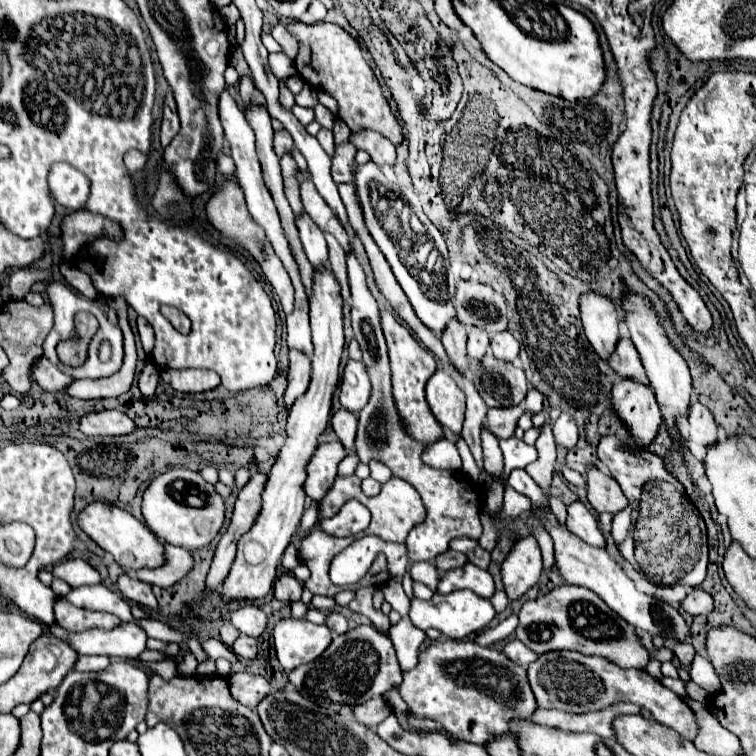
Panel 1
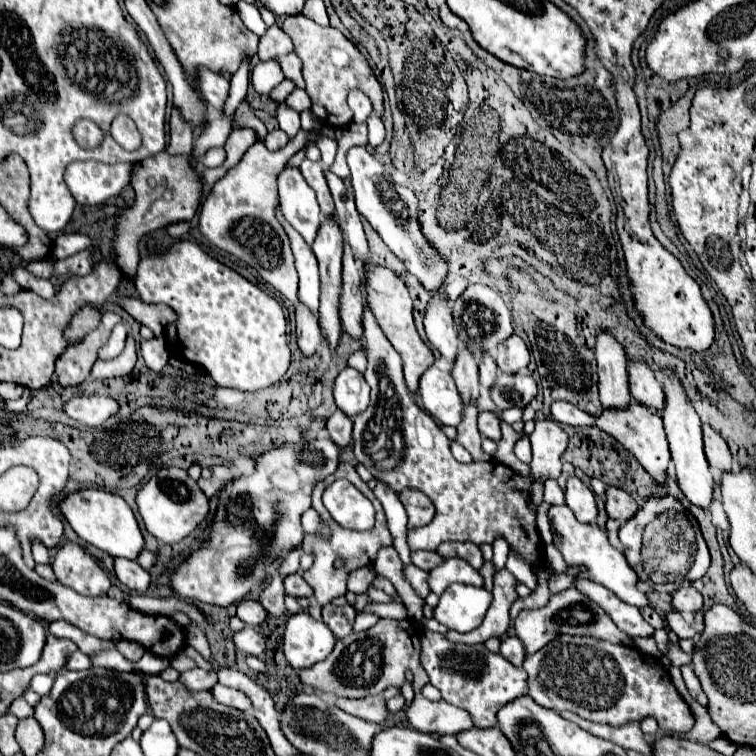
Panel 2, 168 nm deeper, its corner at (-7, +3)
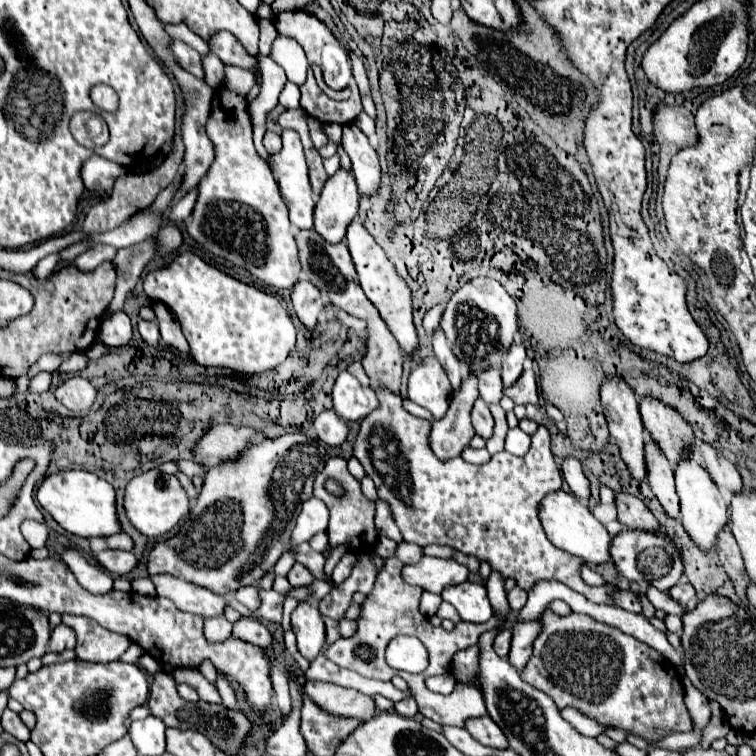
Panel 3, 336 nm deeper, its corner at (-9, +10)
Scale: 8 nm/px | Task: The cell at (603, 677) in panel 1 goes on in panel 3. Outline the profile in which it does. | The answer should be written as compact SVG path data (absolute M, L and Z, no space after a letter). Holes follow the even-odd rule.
M547 608L541 614L541 632L533 642L533 656L529 658L521 678L537 690L545 692L559 708L577 708L581 714L587 714L599 724L643 736L649 744L673 732L693 730L689 710L683 702L683 686L675 666L651 646L623 634L621 630L615 630L613 626L603 626L587 614L571 612L569 616L557 616Z

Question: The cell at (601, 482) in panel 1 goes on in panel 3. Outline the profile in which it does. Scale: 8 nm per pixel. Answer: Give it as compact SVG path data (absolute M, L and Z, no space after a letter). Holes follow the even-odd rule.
M617 494L615 498L619 522L629 530L645 530L645 532L661 532L657 518L651 510L631 494Z

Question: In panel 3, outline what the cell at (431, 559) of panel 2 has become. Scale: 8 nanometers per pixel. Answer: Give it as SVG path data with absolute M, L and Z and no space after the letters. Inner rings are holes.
M401 542L401 544L397 546L397 550L395 550L395 556L397 556L403 564L415 564L415 562L421 560L423 552L421 552L421 548L415 546L415 544Z

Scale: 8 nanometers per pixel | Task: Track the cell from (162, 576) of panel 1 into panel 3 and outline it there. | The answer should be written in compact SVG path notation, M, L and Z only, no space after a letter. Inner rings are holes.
M123 532L113 534L113 536L107 536L103 540L107 542L109 548L121 548L121 550L131 550L133 548L133 540L127 534L123 534Z

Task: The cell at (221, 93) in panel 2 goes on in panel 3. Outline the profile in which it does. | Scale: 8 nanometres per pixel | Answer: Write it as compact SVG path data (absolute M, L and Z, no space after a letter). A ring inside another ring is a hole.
M171 38L171 44L169 44L169 50L173 52L177 64L191 72L193 76L197 78L203 78L203 68L201 68L201 54L197 50L193 50L189 44L185 44L183 40L175 40Z

